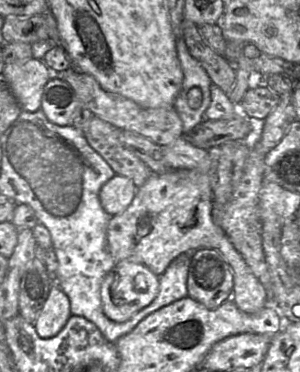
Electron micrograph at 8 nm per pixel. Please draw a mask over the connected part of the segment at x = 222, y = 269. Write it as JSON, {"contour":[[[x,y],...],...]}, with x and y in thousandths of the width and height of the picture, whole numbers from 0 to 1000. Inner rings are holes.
{"contour":[[[670,667],[633,680],[630,798],[710,831],[770,801],[777,769],[777,728],[730,675]]]}

